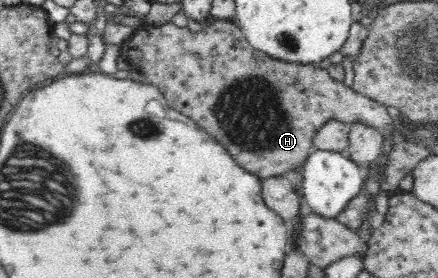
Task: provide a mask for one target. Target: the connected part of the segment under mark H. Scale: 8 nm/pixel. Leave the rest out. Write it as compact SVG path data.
M217 18L215 22L202 25L202 30L194 32L186 26L176 26L172 21L162 26L145 23L122 45L122 56L132 68L142 70L146 78L152 80L152 85L160 90L167 106L189 116L208 134L212 134L212 138L226 146L228 154L240 166L246 166L246 172L268 179L301 169L308 150L312 148L316 131L332 119L348 124L362 121L376 127L386 138L387 133L392 132L394 119L386 106L359 94L346 86L344 81L334 80L324 68L316 68L315 64L276 60L255 49L245 40L241 29L234 26L234 20Z

